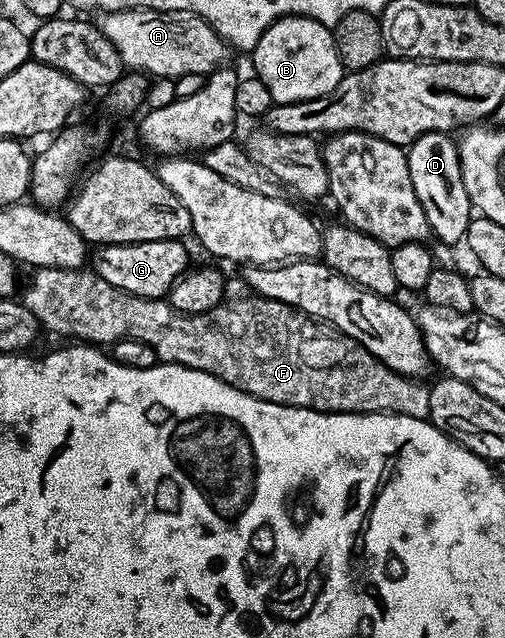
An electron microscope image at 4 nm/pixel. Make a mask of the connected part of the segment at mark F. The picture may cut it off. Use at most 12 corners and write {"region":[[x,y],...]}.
{"region":[[38,267],[45,332],[129,339],[247,395],[428,419],[429,384],[249,294],[187,315]]}

